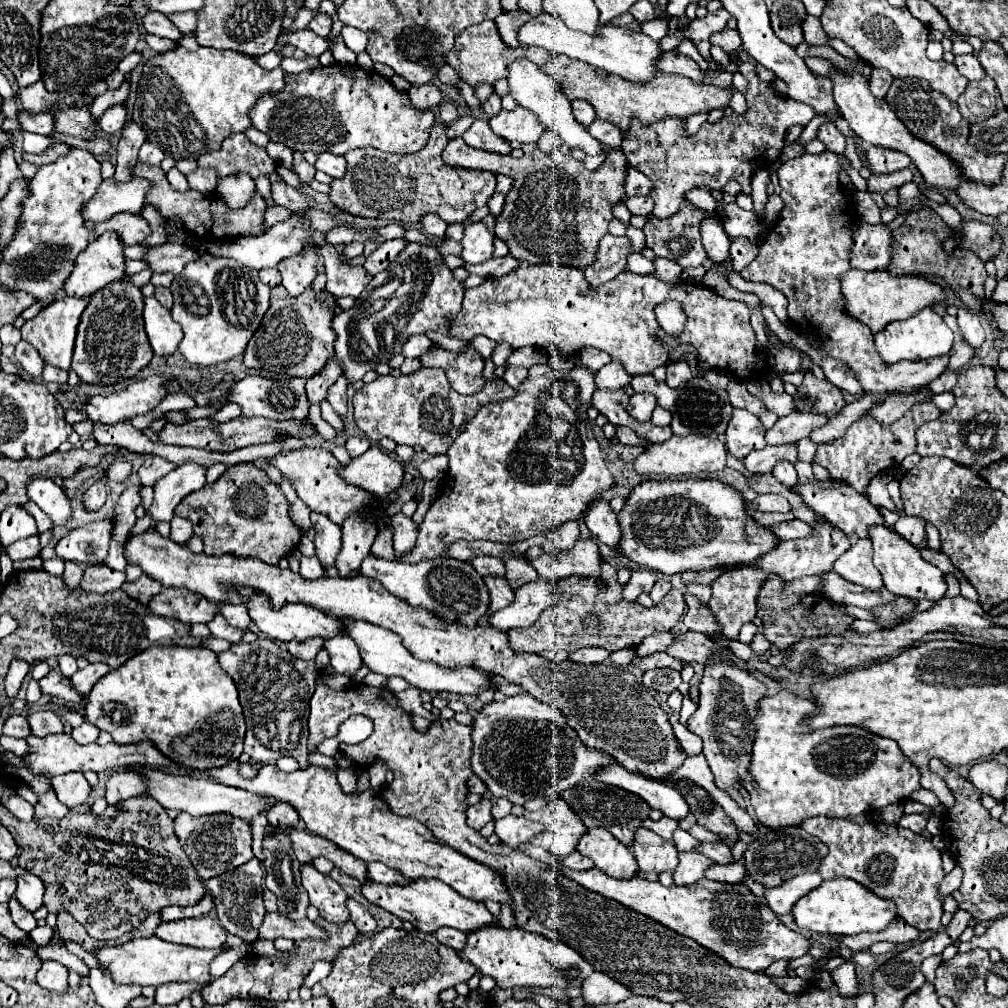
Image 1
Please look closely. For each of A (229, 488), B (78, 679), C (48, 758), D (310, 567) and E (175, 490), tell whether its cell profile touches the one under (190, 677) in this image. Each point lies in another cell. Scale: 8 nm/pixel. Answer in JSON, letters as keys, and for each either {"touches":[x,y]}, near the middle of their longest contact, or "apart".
{"A":"apart","B":{"touches":[97,682]},"C":{"touches":[149,743]},"D":"apart","E":"apart"}

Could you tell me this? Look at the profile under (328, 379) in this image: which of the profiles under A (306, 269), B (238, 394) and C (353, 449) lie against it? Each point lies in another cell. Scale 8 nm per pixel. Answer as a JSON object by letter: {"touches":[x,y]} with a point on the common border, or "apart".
{"A":"apart","B":{"touches":[306,392]},"C":"apart"}

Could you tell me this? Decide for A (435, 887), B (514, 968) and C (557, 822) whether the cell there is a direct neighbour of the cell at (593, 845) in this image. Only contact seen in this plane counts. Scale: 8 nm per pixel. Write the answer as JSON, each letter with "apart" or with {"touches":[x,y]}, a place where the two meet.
{"A":"apart","B":"apart","C":{"touches":[579,839]}}

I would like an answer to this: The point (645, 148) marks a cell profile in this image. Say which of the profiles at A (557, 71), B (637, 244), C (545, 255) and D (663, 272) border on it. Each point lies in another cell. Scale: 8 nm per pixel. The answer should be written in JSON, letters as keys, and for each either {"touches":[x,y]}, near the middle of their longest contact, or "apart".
{"A":{"touches":[653,122]},"B":"apart","C":{"touches":[625,156]},"D":"apart"}

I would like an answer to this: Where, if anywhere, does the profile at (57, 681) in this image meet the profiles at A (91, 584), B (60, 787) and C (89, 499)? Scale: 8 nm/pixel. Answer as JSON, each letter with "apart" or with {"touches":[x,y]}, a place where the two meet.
{"A":"apart","B":"apart","C":"apart"}

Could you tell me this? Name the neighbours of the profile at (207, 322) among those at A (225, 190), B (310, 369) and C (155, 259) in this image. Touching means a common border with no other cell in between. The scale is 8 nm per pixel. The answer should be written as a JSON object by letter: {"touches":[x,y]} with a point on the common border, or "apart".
{"A":"apart","B":{"touches":[260,321]},"C":{"touches":[185,266]}}

